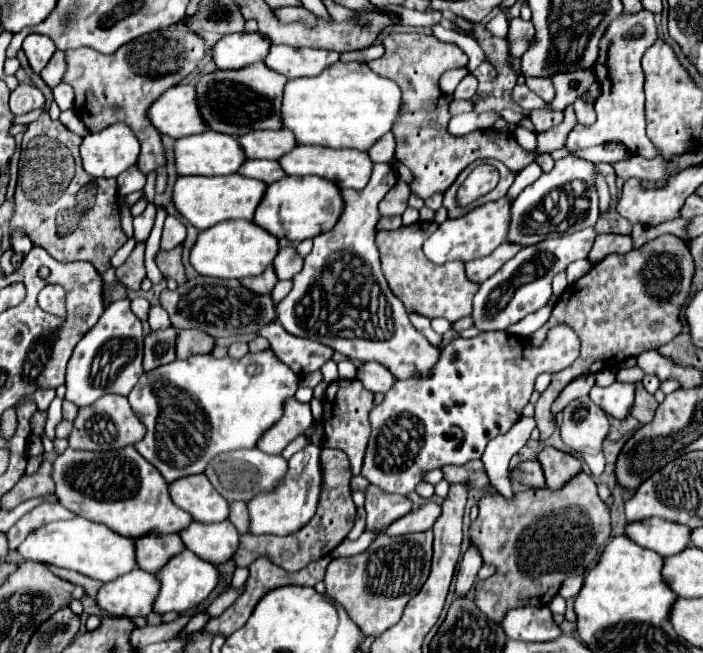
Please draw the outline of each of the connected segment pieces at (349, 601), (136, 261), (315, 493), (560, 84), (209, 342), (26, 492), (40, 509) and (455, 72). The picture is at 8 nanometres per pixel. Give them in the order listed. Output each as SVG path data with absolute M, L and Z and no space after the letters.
M433 531L399 537L383 533L365 553L355 557L339 557L329 563L325 575L327 595L345 607L365 637L379 637L401 619L405 605L427 581L431 569L431 545Z
M139 243L133 253L129 255L129 259L115 271L117 279L131 291L139 291L141 281L145 279L145 265L143 265L143 251L145 251L145 243Z
M305 445L289 459L287 475L273 491L261 491L261 495L255 495L253 499L247 501L249 533L285 537L299 531L315 515L319 493L321 493L319 453L321 449L317 445Z
M573 71L559 73L553 77L555 99L549 103L553 111L565 111L565 107L573 105L579 95L583 95L591 83L595 83L595 75L591 71Z
M185 329L179 331L177 337L177 359L187 359L191 355L205 355L211 353L215 347L215 339L203 331L195 329Z
M43 461L41 467L33 475L23 475L15 487L1 497L3 509L15 509L19 503L39 497L39 495L51 495L53 493L53 481L51 481L51 463Z
M41 503L37 505L33 511L25 513L9 531L7 531L7 543L9 543L9 551L15 551L19 547L19 543L33 531L39 529L47 523L53 521L61 521L61 519L73 519L75 515L71 511L67 511L65 507L61 507L59 503Z
M451 69L445 75L441 75L439 87L443 87L443 93L451 95L463 77L465 77L465 69Z

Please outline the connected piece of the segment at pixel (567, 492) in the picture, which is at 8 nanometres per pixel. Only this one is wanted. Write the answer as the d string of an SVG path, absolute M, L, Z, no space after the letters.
M581 471L581 475L575 475L575 479L567 481L559 491L551 491L549 487L543 489L525 489L513 495L513 499L505 499L497 491L489 491L479 499L479 517L471 523L471 543L477 545L481 557L485 563L495 565L497 573L493 577L501 579L493 587L483 587L485 581L481 581L475 587L475 605L495 623L499 623L509 609L525 607L529 603L533 605L547 605L559 591L561 583L587 567L593 565L593 561L599 559L605 543L609 541L611 533L611 521L609 521L609 509L597 495L597 485Z

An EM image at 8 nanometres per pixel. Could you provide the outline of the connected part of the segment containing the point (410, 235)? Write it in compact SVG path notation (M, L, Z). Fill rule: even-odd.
M415 223L409 227L399 227L395 231L379 231L377 247L381 253L381 269L391 291L405 303L407 311L417 311L429 319L445 317L447 321L457 321L471 315L471 301L477 283L471 283L465 277L465 267L461 261L451 261L445 265L435 265L423 255L423 241L437 229L435 223Z

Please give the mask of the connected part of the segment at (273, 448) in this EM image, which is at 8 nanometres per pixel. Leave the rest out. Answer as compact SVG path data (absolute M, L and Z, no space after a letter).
M291 397L285 403L283 417L275 423L275 427L263 433L263 437L257 443L257 449L279 455L295 437L303 435L311 427L311 423L313 423L313 415L309 403L301 403L295 397Z

